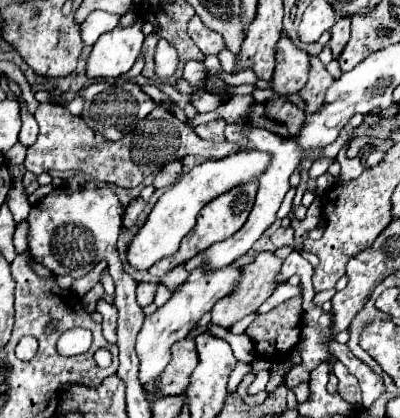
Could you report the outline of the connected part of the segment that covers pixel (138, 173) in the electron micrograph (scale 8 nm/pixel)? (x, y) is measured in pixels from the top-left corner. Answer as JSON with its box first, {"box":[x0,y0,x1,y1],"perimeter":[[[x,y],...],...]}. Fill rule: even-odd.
{"box":[24,102,240,188],"perimeter":[[[46,102],[38,106],[34,116],[38,120],[40,134],[38,140],[28,148],[24,166],[36,176],[50,170],[82,170],[100,182],[134,188],[142,184],[146,176],[160,172],[168,162],[180,160],[185,155],[224,158],[240,150],[238,144],[214,144],[201,139],[192,127],[180,122],[170,110],[164,108],[156,108],[154,112],[150,112],[142,122],[138,122],[132,132],[128,132],[118,142],[108,142],[102,134],[92,132],[84,124],[84,120],[80,116],[72,116],[66,106]]]}

